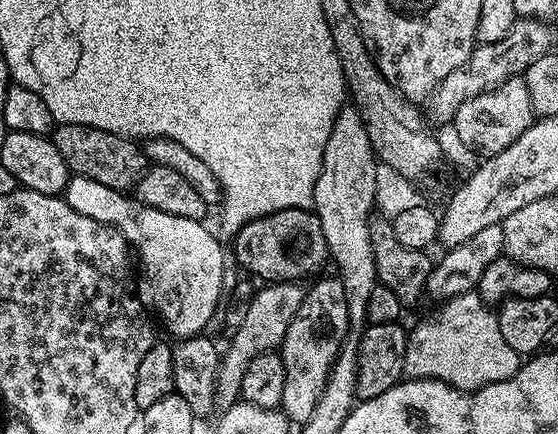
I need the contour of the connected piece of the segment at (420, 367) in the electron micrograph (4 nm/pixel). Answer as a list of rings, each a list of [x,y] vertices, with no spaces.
[[[479,292],[463,293],[452,297],[439,306],[433,321],[424,321],[413,329],[407,330],[408,342],[404,356],[404,371],[409,378],[419,379],[430,377],[434,381],[441,381],[453,385],[455,389],[481,389],[484,385],[498,383],[510,379],[510,375],[518,372],[522,364],[521,354],[506,339],[502,339],[502,331],[498,327],[496,313],[491,309],[489,302],[484,301]]]

